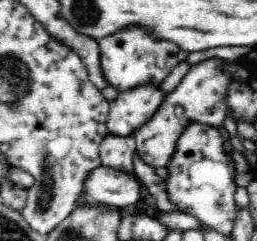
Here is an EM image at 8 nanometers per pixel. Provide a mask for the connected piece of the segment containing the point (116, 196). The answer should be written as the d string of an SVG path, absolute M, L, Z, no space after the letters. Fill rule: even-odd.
M100 165L89 172L83 192L91 201L124 208L143 200L141 186L142 183L129 172Z

